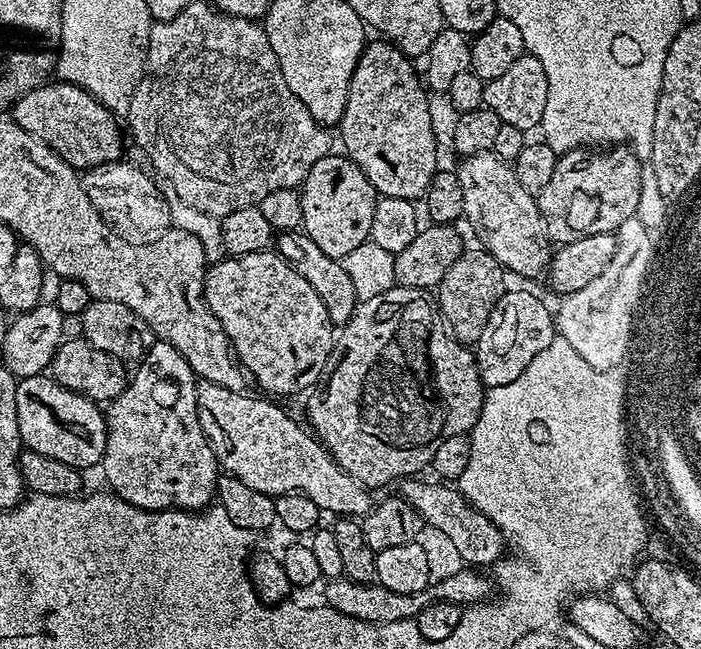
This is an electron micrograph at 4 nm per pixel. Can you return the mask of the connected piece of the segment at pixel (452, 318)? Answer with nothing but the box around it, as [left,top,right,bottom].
[436,248,506,344]

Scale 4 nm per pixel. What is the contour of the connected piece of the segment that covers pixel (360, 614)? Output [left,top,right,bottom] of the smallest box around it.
[323,566,494,624]

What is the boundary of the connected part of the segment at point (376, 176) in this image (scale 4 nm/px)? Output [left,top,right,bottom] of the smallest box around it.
[338,39,436,201]

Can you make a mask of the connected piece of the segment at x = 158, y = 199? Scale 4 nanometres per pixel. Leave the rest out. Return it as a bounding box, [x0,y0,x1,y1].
[82,163,173,234]

